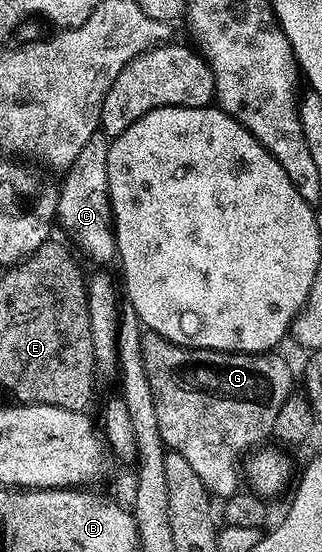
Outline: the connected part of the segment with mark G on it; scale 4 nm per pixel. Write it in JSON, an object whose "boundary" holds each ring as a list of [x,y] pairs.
{"boundary":[[[146,330],[142,334],[142,353],[144,354],[144,370],[148,370],[148,386],[152,386],[152,399],[156,402],[156,422],[160,422],[160,438],[169,451],[183,456],[196,470],[200,482],[209,490],[211,497],[225,498],[239,491],[238,476],[240,480],[240,465],[244,457],[251,450],[265,445],[271,439],[276,422],[276,414],[280,414],[280,406],[292,394],[290,388],[296,384],[296,376],[290,373],[290,364],[284,357],[274,352],[257,352],[256,354],[244,354],[243,352],[217,352],[216,350],[204,350],[203,348],[185,348],[179,344],[173,344],[164,339],[160,334]]]}

